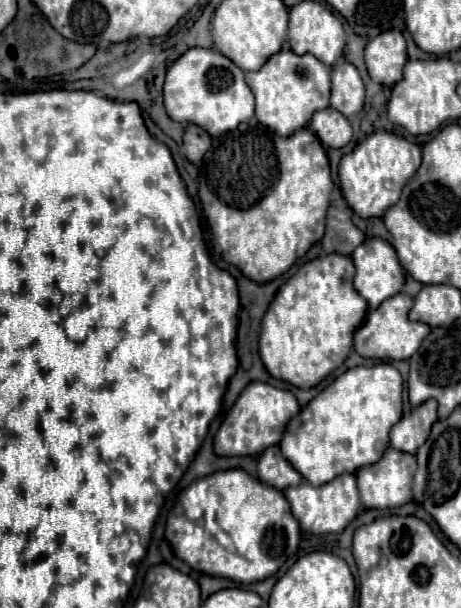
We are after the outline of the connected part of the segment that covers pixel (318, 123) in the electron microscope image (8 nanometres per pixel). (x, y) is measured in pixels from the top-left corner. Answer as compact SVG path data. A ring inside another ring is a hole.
M324 108L314 112L310 130L320 138L320 142L328 148L342 148L352 138L352 128L346 116L342 116L334 108Z

